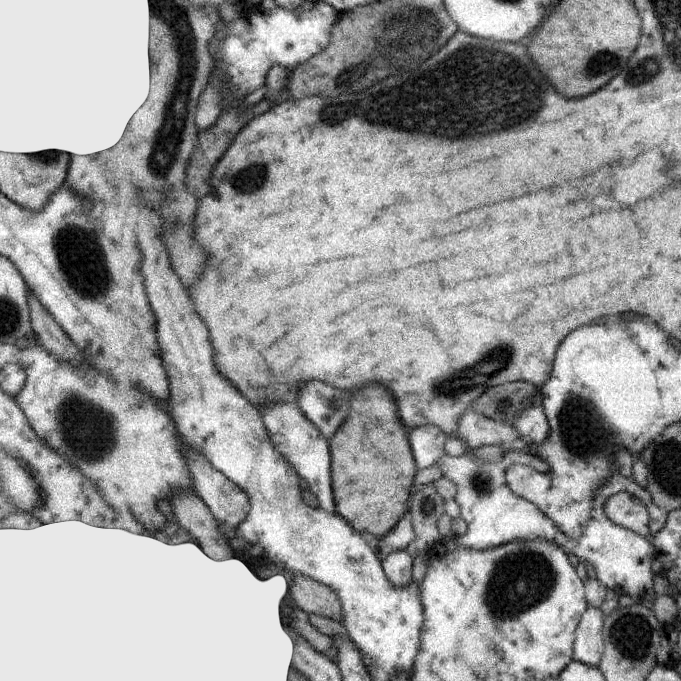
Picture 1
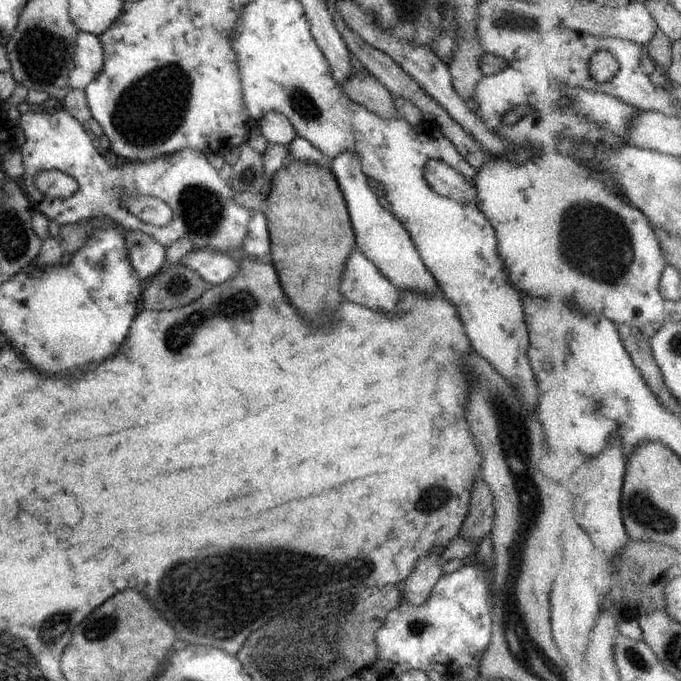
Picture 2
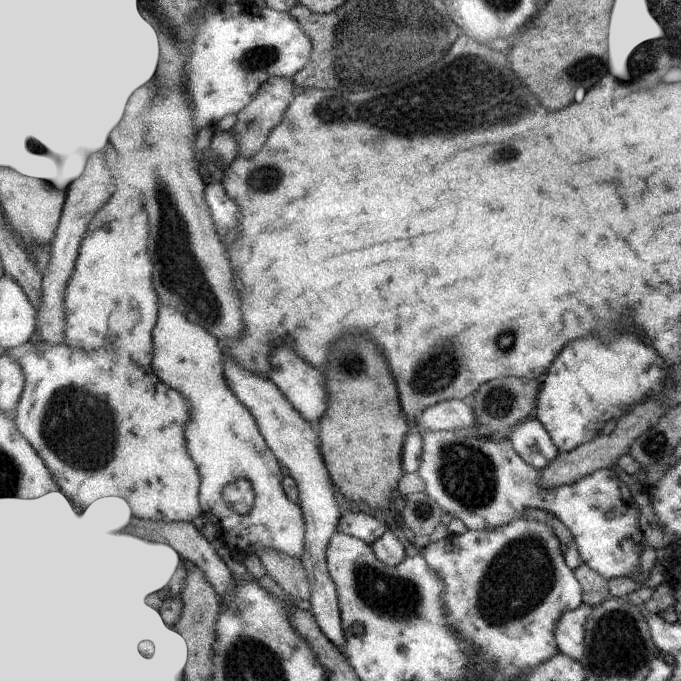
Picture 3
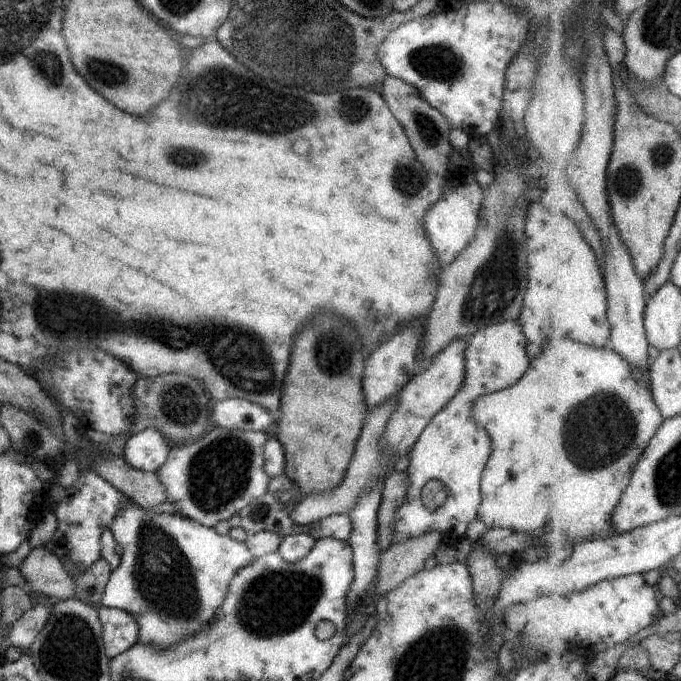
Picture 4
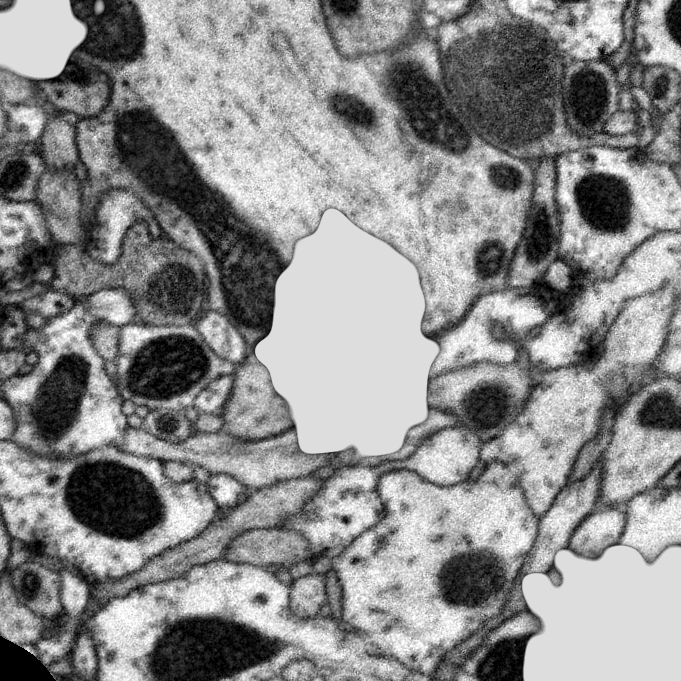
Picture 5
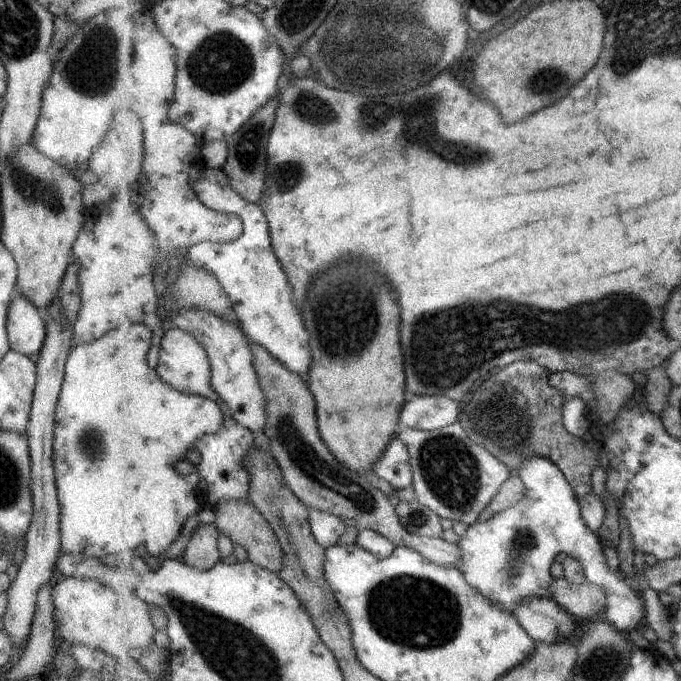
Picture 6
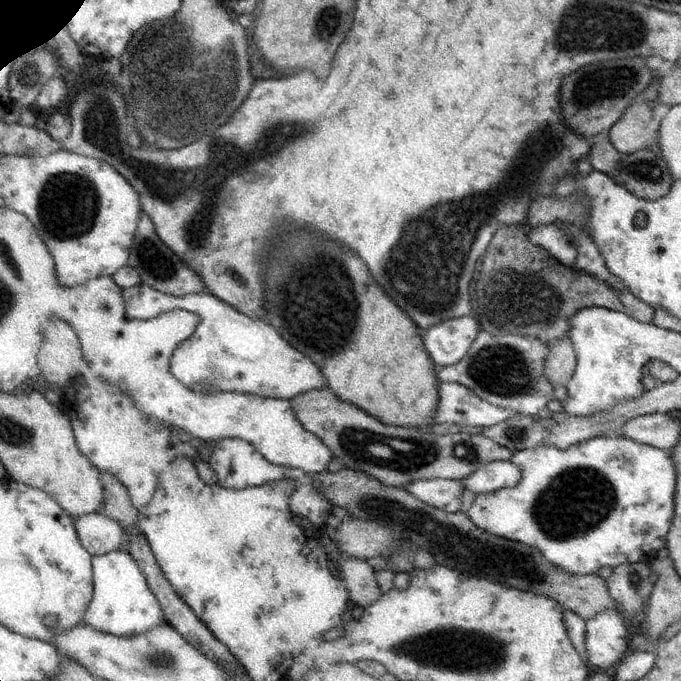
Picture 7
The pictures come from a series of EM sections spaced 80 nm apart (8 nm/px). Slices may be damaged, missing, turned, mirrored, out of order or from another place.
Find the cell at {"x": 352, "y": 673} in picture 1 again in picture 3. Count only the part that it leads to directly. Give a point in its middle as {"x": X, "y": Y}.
{"x": 294, "y": 441}

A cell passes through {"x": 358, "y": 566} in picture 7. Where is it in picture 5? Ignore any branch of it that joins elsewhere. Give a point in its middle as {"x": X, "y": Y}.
{"x": 307, "y": 594}

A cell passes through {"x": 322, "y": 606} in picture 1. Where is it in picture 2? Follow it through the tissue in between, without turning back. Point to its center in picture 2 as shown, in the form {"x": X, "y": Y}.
{"x": 360, "y": 87}

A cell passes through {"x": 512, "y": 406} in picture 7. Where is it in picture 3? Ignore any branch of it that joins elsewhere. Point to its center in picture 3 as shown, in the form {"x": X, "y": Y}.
{"x": 485, "y": 484}

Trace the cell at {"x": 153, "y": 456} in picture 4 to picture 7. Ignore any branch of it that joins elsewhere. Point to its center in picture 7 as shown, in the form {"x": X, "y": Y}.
{"x": 613, "y": 349}

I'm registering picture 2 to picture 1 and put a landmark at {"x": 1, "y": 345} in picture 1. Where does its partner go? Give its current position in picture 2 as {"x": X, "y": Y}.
{"x": 679, "y": 320}

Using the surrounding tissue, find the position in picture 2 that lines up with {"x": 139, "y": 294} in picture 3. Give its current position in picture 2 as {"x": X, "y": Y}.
{"x": 544, "y": 378}

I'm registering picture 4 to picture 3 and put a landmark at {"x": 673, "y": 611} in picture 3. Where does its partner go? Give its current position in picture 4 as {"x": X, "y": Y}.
{"x": 7, "y": 611}

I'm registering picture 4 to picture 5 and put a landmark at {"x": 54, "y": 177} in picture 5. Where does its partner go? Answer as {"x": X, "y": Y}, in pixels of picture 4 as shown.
{"x": 16, "y": 401}

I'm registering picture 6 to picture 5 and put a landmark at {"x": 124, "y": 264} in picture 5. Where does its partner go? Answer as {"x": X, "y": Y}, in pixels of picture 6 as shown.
{"x": 554, "y": 422}

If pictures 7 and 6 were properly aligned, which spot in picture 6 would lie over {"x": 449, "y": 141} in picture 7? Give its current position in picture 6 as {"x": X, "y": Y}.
{"x": 551, "y": 255}

